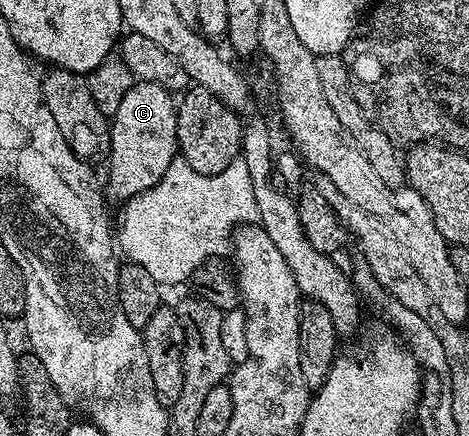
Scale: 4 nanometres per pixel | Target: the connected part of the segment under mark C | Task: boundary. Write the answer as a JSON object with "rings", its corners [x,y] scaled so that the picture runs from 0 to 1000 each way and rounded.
{"rings":[[[294,186],[273,209],[273,218],[264,218],[256,248],[245,255],[235,278],[235,310],[239,330],[230,353],[230,367],[235,367],[230,443],[237,454],[243,450],[252,466],[267,466],[277,454],[294,452],[307,438],[333,429],[333,420],[341,420],[341,411],[354,399],[382,349],[380,245],[373,216],[348,195],[335,195],[322,186]]]}

